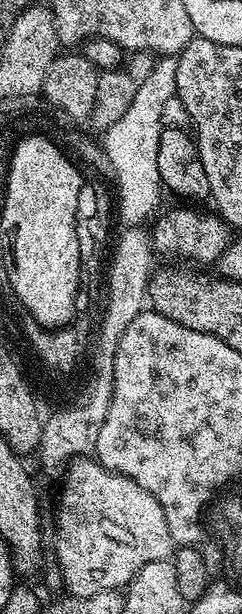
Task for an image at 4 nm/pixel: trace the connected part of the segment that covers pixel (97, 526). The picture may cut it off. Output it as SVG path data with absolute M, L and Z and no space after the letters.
M91 457L73 461L63 471L63 476L64 483L60 486L60 499L56 502L54 520L55 549L57 563L61 566L64 577L64 589L71 597L88 598L98 593L119 591L127 587L129 580L146 564L163 562L169 557L174 543L168 531L166 516L160 509L154 509L150 492L134 484L126 475L107 470Z

